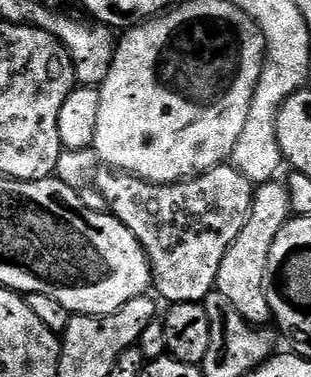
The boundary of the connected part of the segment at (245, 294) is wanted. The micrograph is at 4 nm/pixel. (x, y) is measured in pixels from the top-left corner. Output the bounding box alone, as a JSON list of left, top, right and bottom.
[215,179,292,327]

